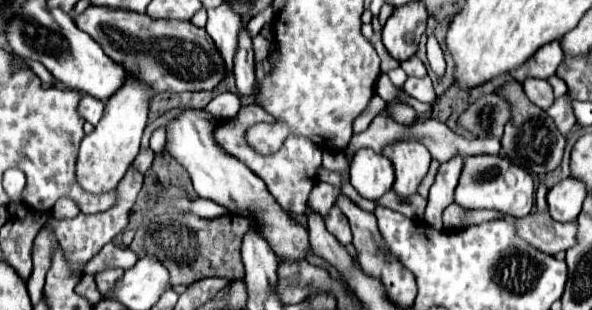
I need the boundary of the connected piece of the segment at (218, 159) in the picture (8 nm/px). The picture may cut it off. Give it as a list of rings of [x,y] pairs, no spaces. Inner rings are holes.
[[[188,108],[180,114],[174,114],[166,124],[166,152],[186,168],[186,172],[192,178],[194,190],[200,198],[214,200],[222,206],[226,206],[230,212],[246,212],[254,214],[258,218],[260,234],[272,244],[272,250],[280,260],[284,258],[304,258],[304,252],[308,248],[308,232],[286,212],[280,208],[280,204],[268,194],[266,184],[238,158],[222,150],[214,138],[214,126],[216,118],[198,108]]]

